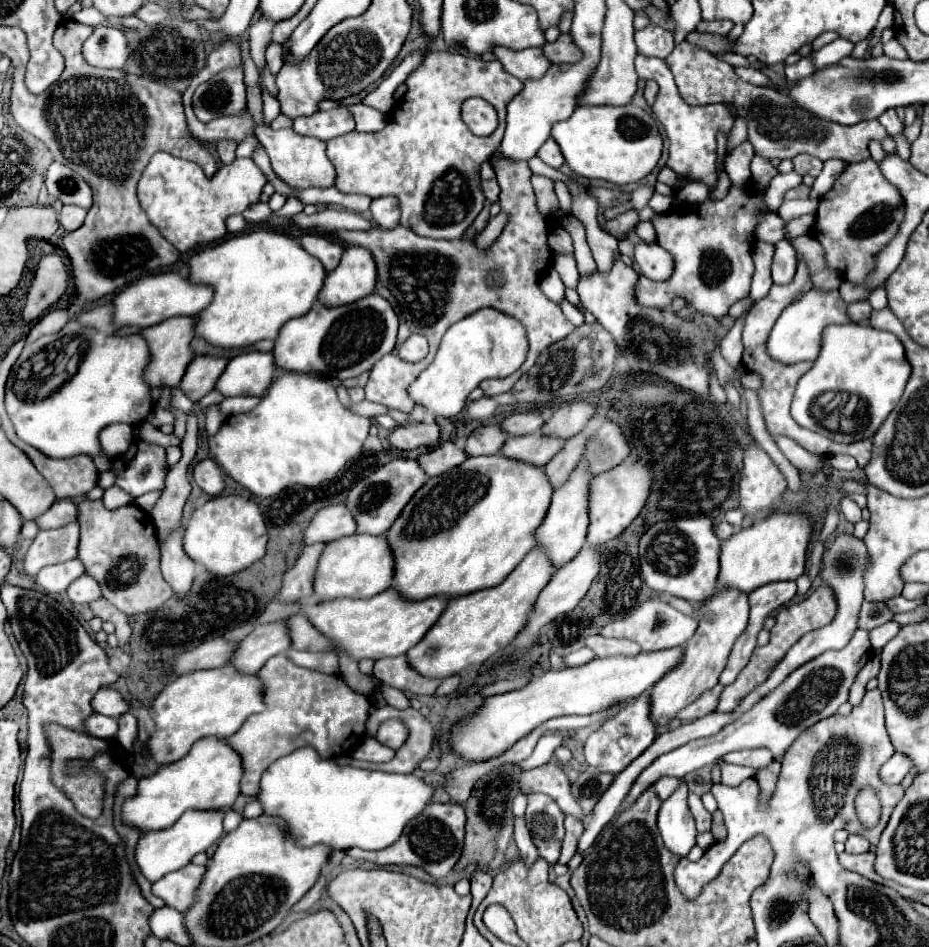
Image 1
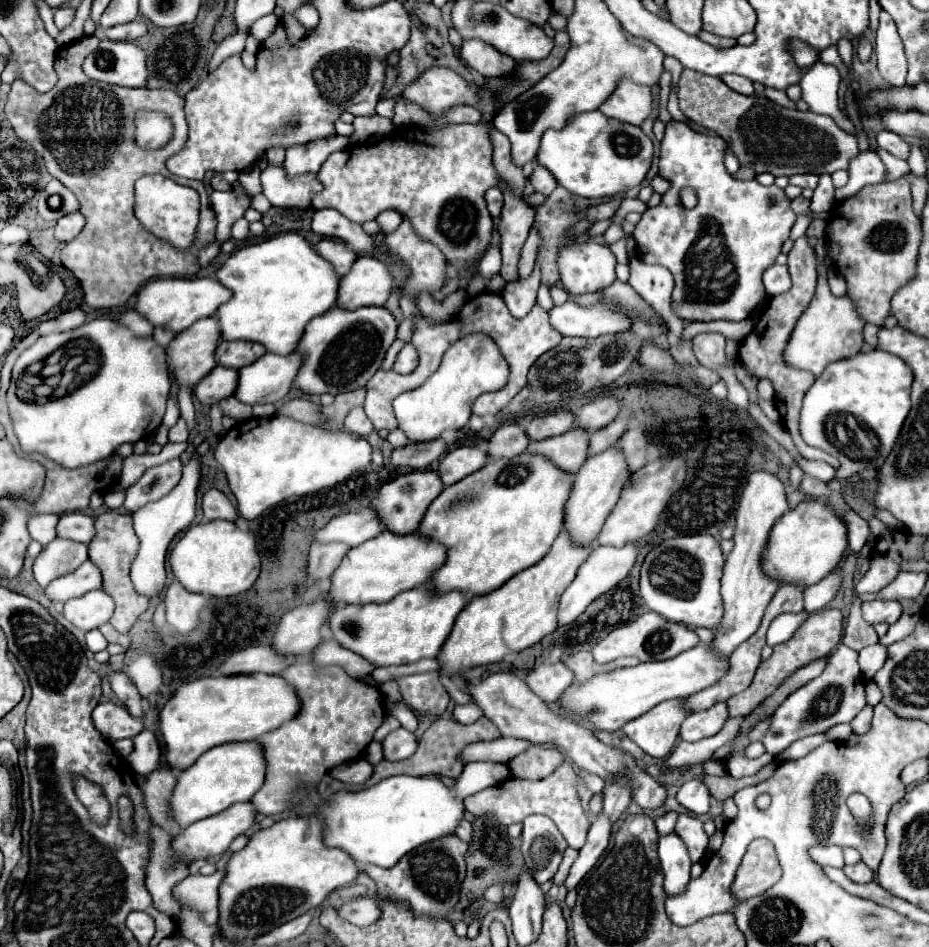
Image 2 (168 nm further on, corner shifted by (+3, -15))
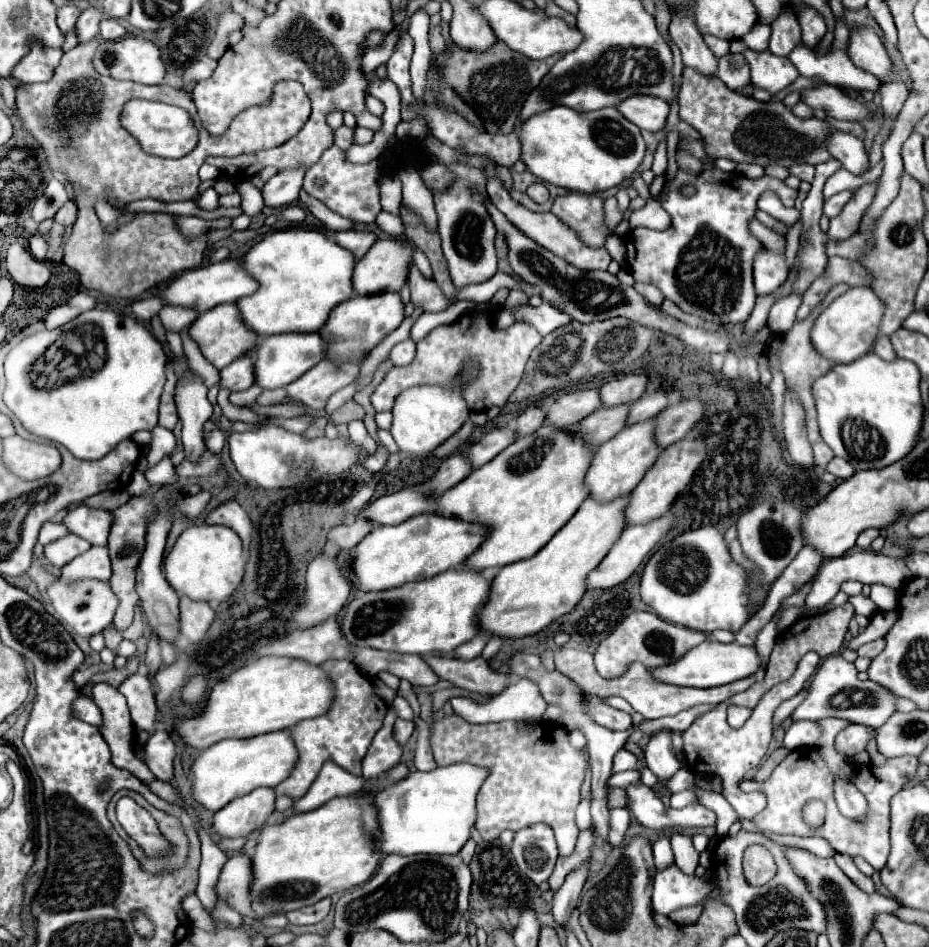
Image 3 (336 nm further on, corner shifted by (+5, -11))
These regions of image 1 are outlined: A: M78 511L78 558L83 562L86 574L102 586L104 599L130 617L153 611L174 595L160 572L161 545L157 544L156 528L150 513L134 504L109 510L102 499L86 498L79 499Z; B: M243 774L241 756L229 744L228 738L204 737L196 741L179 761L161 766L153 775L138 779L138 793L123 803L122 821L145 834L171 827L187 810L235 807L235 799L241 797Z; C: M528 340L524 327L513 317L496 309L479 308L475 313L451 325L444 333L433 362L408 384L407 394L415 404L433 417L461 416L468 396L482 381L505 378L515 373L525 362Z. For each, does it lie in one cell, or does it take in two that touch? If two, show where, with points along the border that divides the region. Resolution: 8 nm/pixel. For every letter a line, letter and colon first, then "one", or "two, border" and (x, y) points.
A: one
B: one
C: one

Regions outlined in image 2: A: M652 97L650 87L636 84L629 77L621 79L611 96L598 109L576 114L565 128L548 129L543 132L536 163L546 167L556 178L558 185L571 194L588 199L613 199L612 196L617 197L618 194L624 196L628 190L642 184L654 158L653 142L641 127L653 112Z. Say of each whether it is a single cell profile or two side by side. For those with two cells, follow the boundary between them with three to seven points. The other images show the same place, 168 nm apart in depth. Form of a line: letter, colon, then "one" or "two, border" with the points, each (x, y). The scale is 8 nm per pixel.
A: two, border (597, 109), (606, 116), (640, 126)

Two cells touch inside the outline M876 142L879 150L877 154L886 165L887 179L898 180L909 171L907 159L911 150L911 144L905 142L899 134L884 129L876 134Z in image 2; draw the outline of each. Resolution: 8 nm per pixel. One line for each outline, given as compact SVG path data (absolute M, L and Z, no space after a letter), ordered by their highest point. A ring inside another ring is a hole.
M884 129L882 132L876 134L876 142L879 148L890 152L893 156L907 161L911 144L905 142L899 134Z
M879 148L877 154L886 165L887 179L889 181L898 180L898 178L903 177L909 171L907 161L893 156L890 152L884 151L883 148Z

